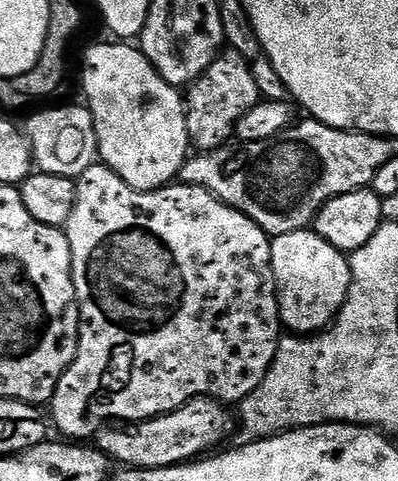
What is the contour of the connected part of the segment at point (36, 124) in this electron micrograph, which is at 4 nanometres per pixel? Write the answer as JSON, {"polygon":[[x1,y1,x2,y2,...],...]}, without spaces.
{"polygon":[[86,106,51,107,48,111,39,111,28,121,25,134,31,143,35,164,42,174,78,180,85,169,96,166,99,159,99,138,93,117]]}

